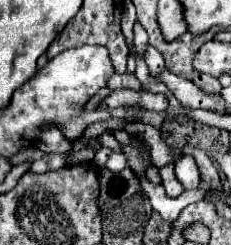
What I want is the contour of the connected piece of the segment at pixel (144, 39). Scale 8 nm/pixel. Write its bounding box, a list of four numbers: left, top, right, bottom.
[134,21,148,57]

